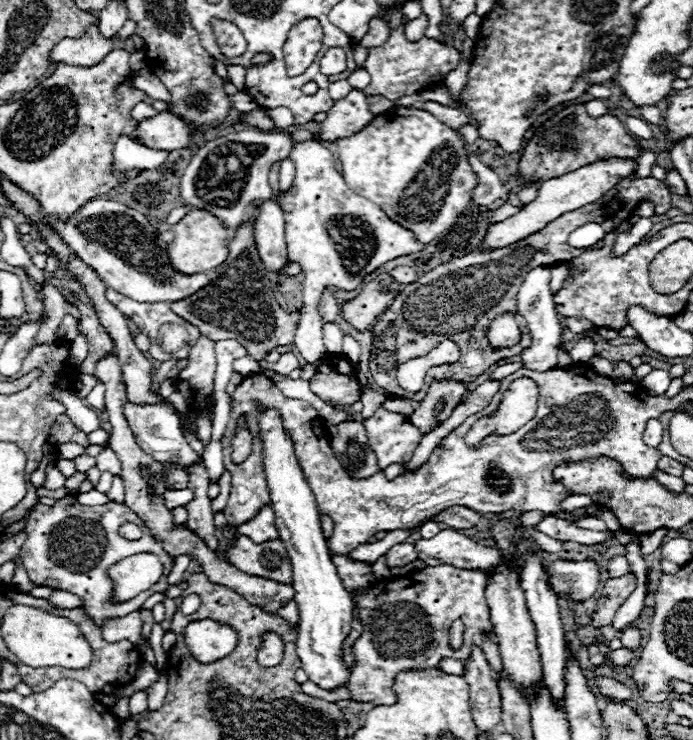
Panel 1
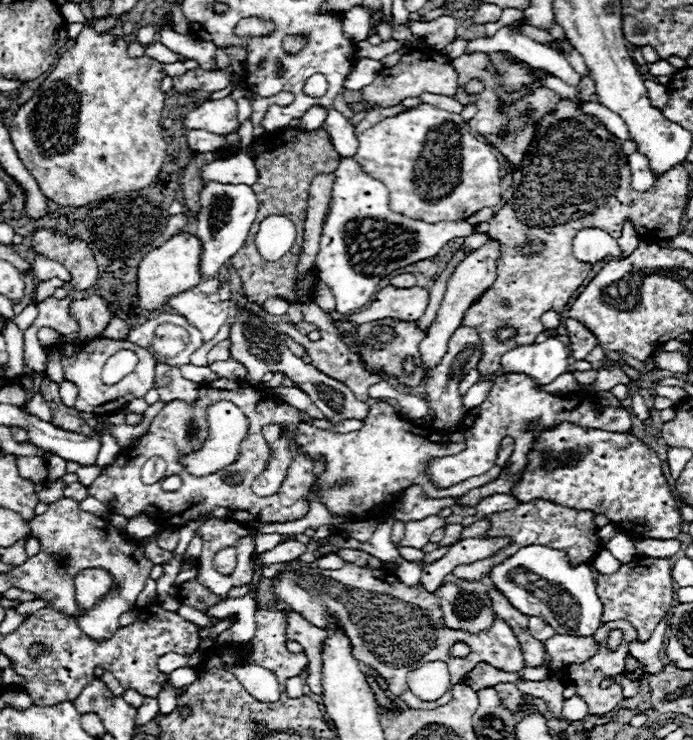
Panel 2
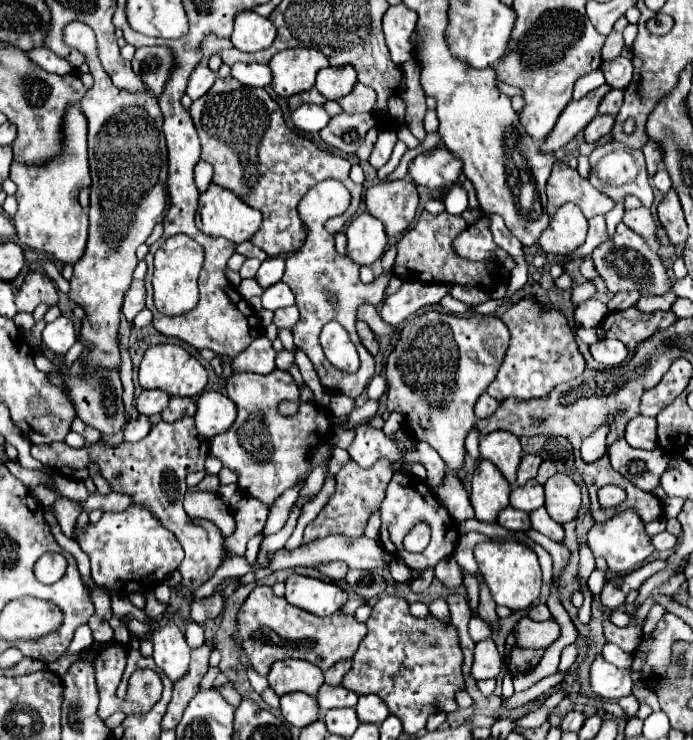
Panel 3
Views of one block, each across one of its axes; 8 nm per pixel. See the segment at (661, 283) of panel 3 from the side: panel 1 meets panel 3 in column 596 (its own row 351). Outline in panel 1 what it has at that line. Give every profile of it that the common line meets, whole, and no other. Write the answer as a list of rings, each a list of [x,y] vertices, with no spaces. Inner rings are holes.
[[[244,222],[238,228],[236,238],[230,244],[228,260],[220,268],[216,268],[216,272],[218,278],[212,284],[204,286],[188,300],[170,304],[170,308],[178,316],[184,316],[184,320],[194,324],[210,340],[238,340],[246,348],[248,356],[256,362],[264,360],[264,356],[272,352],[276,346],[292,344],[298,326],[298,316],[290,316],[288,312],[284,312],[268,286],[270,278],[268,270],[264,270],[264,264],[256,252],[252,222]]]

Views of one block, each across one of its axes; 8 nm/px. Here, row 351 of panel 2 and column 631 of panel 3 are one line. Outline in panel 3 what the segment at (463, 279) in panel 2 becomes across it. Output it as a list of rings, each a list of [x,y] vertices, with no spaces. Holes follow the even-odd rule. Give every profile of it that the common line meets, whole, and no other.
[[[646,416],[632,418],[626,426],[626,442],[632,444],[632,448],[654,450],[658,446],[656,418],[646,418]]]

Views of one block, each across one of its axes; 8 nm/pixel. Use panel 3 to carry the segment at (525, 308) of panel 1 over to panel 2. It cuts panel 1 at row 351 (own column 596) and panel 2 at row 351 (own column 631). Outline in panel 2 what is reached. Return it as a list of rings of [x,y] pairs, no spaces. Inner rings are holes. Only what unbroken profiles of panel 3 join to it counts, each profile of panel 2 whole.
[[[558,338],[546,342],[534,342],[520,346],[502,356],[504,372],[524,372],[536,378],[540,384],[550,384],[558,376],[566,374],[570,366],[570,348]]]

